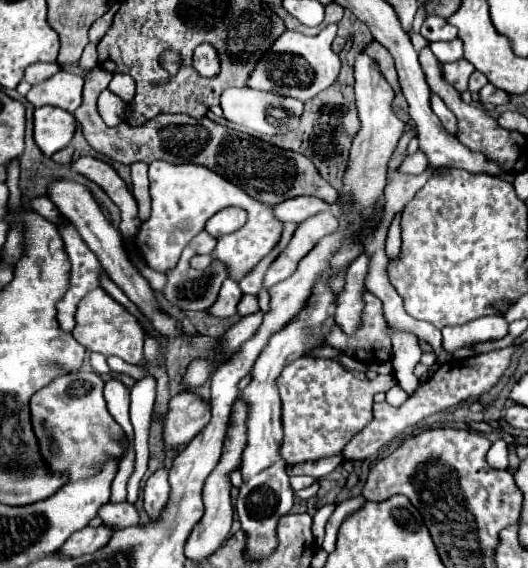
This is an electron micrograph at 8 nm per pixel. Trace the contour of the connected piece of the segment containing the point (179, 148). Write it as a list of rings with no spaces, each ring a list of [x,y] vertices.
[[[102,67],[92,69],[88,81],[84,83],[84,101],[74,113],[78,119],[86,141],[102,155],[106,155],[112,161],[120,161],[124,165],[130,165],[134,161],[146,161],[152,163],[156,159],[168,161],[168,163],[200,163],[210,167],[212,171],[224,175],[226,179],[234,181],[238,187],[242,187],[248,195],[260,199],[262,203],[282,203],[290,197],[298,195],[312,195],[320,197],[328,203],[334,203],[338,199],[338,191],[322,179],[314,163],[294,151],[278,149],[270,143],[264,143],[256,137],[228,131],[226,127],[210,121],[208,117],[194,119],[190,115],[158,115],[152,121],[148,121],[142,127],[130,127],[128,123],[120,123],[116,127],[108,127],[97,110],[98,95],[102,89],[110,89],[120,99],[130,99],[136,93],[136,83],[130,79],[130,75],[118,75],[104,71]]]

